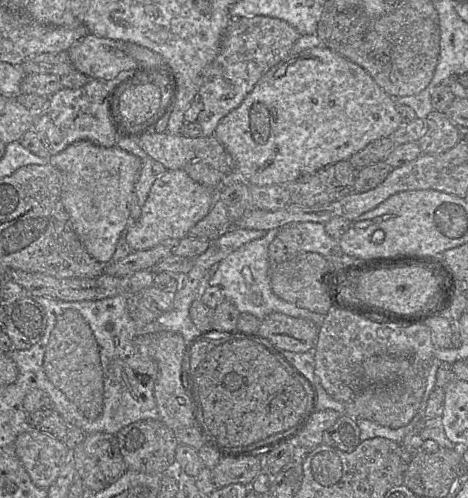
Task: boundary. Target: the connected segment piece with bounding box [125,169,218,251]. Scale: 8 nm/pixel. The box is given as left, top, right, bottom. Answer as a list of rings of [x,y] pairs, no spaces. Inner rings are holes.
[[[183,169],[166,170],[157,176],[141,207],[141,216],[125,231],[132,251],[146,250],[163,243],[176,243],[188,236],[189,230],[202,220],[216,201],[216,192],[194,181]]]

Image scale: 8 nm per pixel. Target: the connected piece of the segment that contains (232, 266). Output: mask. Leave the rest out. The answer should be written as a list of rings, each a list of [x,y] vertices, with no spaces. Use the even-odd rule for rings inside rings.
[[[280,228],[268,230],[262,238],[252,240],[239,247],[217,266],[209,285],[220,287],[225,299],[233,303],[240,313],[250,313],[262,320],[273,312],[283,313],[296,318],[303,318],[320,327],[325,315],[300,308],[293,303],[282,300],[274,294],[270,285],[270,262],[268,247]]]

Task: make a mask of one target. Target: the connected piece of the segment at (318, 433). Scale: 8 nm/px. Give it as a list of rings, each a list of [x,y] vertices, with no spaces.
[[[332,409],[316,410],[305,426],[295,436],[294,447],[300,446],[313,450],[322,443],[324,432],[339,418],[340,414]]]

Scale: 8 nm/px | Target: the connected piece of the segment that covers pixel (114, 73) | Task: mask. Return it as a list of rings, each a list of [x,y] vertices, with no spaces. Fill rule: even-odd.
[[[87,34],[69,49],[75,70],[90,78],[111,82],[138,63],[124,51],[125,42]]]

